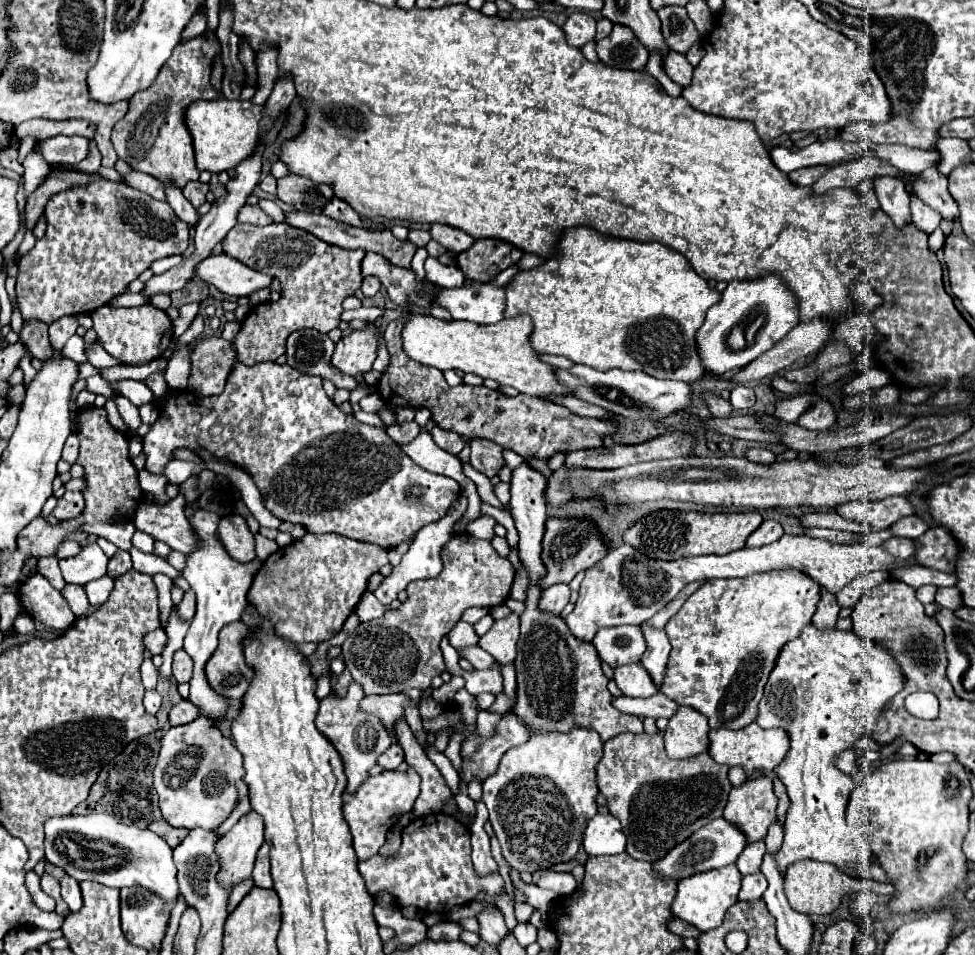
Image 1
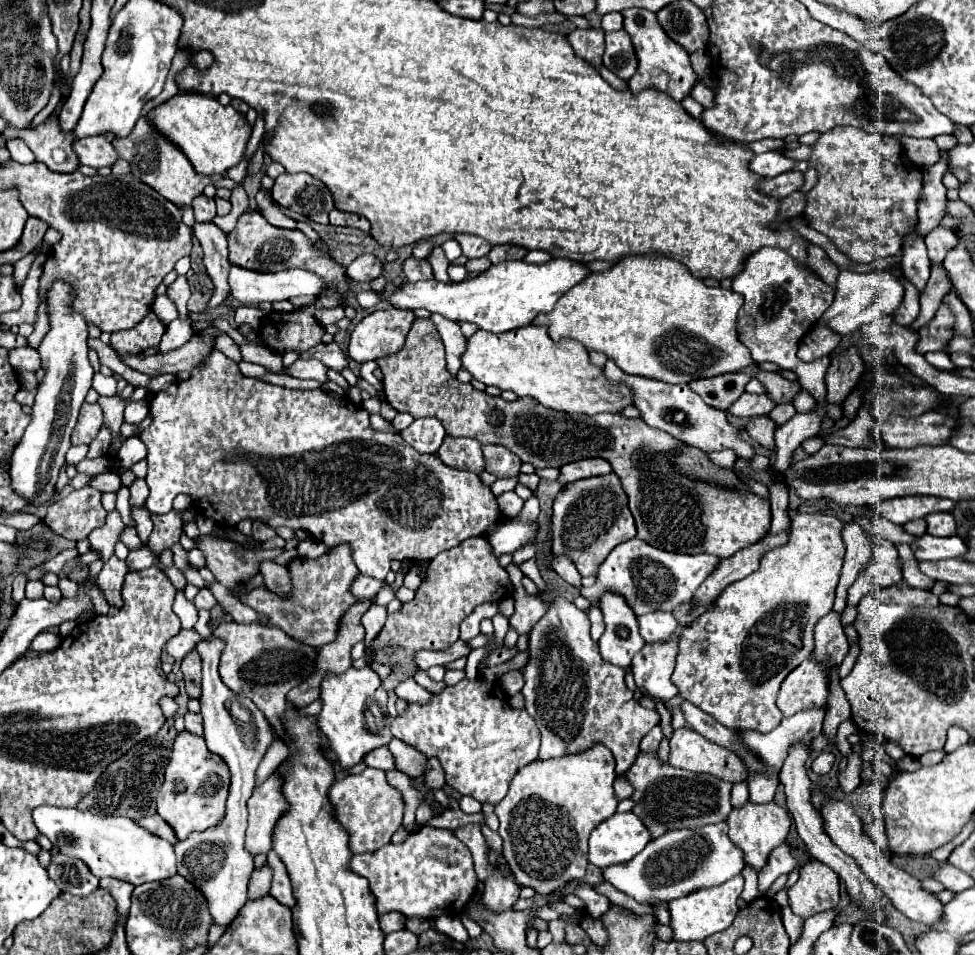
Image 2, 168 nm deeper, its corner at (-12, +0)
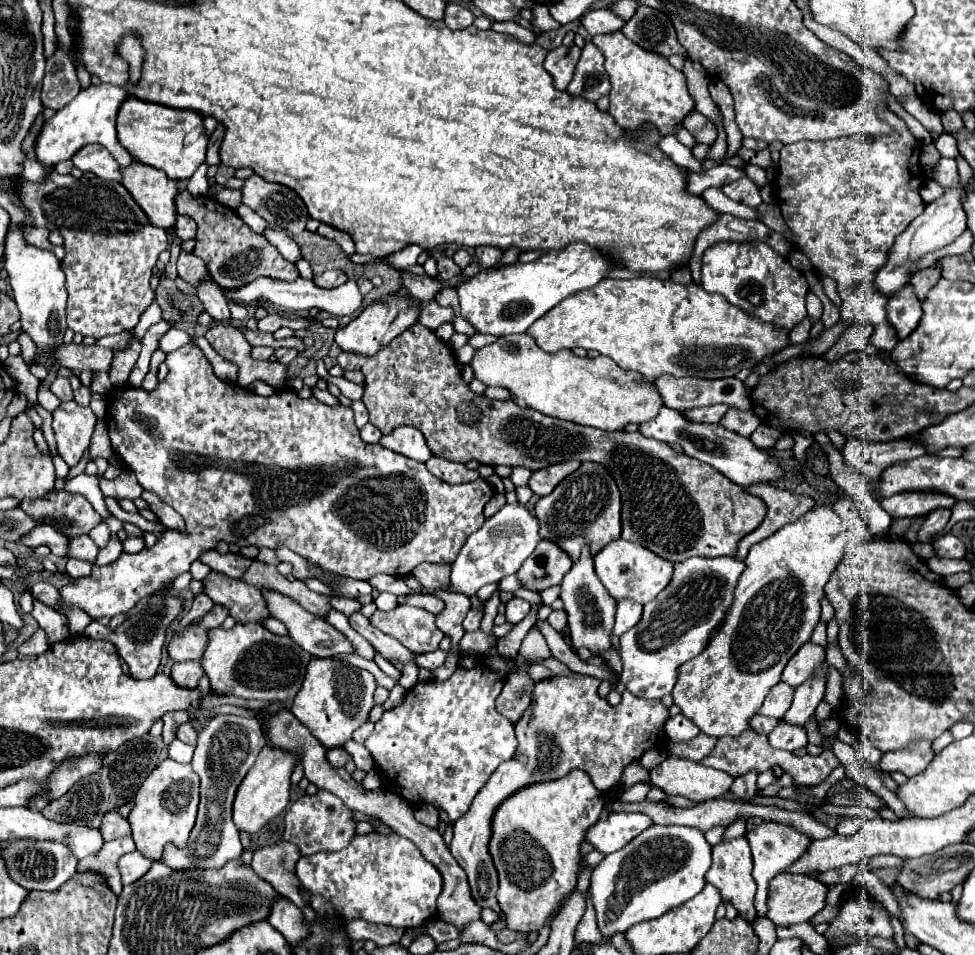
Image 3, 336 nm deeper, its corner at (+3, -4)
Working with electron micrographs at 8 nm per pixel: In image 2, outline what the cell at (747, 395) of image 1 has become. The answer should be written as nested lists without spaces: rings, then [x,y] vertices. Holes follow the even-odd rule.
[[[745,392],[741,398],[731,404],[727,410],[737,418],[753,418],[753,416],[767,416],[775,408],[775,402],[767,394],[749,394]]]

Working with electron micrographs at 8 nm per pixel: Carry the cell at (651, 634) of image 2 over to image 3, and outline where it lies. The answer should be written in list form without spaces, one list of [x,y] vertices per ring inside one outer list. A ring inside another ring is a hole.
[[[620,600],[616,608],[616,624],[614,624],[614,638],[618,640],[624,632],[634,628],[642,618],[642,606],[632,600]]]

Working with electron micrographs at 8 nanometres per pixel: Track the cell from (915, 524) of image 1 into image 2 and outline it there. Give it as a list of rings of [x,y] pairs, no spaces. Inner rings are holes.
[[[951,512],[929,514],[925,520],[927,520],[927,534],[931,536],[953,536],[955,534],[955,518]]]

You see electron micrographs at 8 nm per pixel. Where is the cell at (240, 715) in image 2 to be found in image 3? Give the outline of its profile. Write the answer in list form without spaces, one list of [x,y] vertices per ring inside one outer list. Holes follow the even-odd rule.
[[[216,714],[206,720],[202,730],[198,732],[198,744],[194,748],[192,758],[192,768],[202,780],[196,826],[190,832],[186,848],[180,850],[174,844],[166,844],[160,860],[162,864],[166,864],[172,870],[194,870],[194,868],[220,870],[230,860],[242,856],[244,850],[240,844],[240,834],[232,822],[232,802],[240,782],[256,762],[262,748],[264,748],[264,736],[258,720],[242,716],[224,716],[224,714]]]

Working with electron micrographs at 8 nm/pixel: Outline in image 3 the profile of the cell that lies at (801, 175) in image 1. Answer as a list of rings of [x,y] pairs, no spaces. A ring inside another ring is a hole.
[[[748,176],[732,182],[732,184],[726,184],[722,188],[722,192],[730,198],[730,200],[736,200],[736,202],[742,202],[746,206],[752,206],[752,208],[758,208],[762,204],[762,198],[760,198],[760,186],[756,182],[752,182]]]

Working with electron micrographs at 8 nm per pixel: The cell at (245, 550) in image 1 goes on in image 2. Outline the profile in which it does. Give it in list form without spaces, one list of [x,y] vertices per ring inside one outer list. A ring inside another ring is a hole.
[[[265,560],[261,562],[261,574],[263,574],[263,584],[279,594],[279,598],[289,598],[291,596],[291,576],[289,576],[289,570],[285,566],[279,566],[271,560]]]

